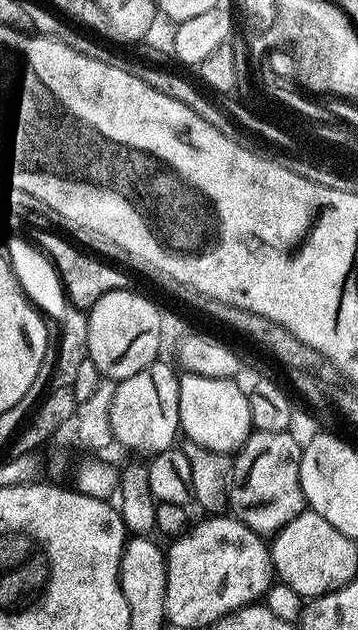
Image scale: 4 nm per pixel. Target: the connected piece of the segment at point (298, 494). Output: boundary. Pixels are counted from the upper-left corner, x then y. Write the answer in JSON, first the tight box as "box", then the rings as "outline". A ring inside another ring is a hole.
{"box":[228,431,307,535],"outline":[[[254,431],[233,457],[233,474],[229,477],[228,508],[247,527],[262,535],[276,535],[285,524],[307,509],[305,496],[301,490],[301,450],[302,442],[292,437],[292,432],[272,433]]]}

